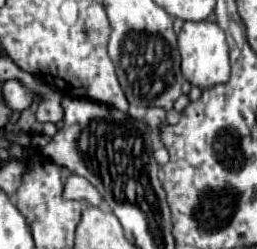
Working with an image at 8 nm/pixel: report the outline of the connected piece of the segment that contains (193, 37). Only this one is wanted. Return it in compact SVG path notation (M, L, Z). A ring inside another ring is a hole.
M184 22L182 32L178 34L178 50L182 56L182 74L184 78L192 84L198 86L200 90L212 88L216 84L226 84L230 76L230 62L228 62L228 44L224 30L210 22Z

